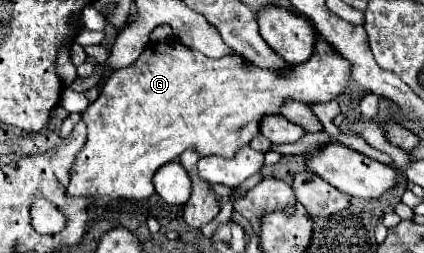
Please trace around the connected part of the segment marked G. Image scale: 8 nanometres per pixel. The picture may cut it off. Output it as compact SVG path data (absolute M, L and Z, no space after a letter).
M321 36L317 38L307 62L301 62L299 66L289 64L281 74L275 70L263 70L233 50L215 60L183 46L179 40L149 44L137 62L127 68L119 68L109 76L99 98L83 112L83 122L87 124L89 134L87 144L77 154L67 194L91 196L97 206L109 206L115 198L149 198L155 192L155 172L163 164L179 158L183 150L197 148L201 156L221 154L225 158L233 158L237 150L249 146L249 142L259 136L261 118L267 114L279 114L285 100L305 104L329 102L349 90L349 80L351 62L337 54L337 50Z

